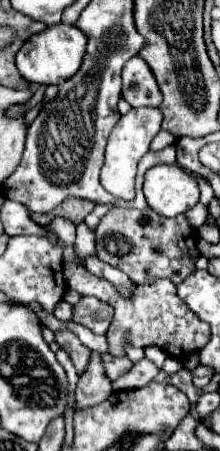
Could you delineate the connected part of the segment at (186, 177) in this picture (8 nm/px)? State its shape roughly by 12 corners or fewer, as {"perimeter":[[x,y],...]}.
{"perimeter":[[176,164],[144,178],[148,206],[184,214],[200,200],[196,178]]}

